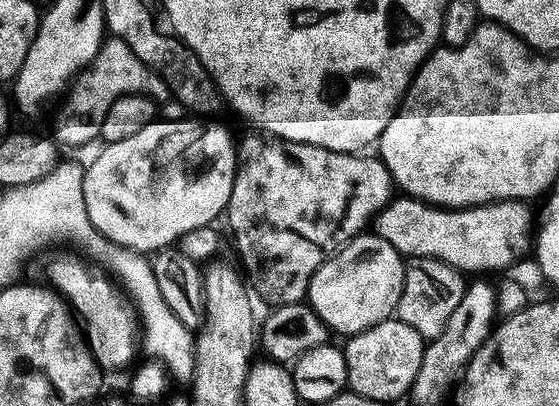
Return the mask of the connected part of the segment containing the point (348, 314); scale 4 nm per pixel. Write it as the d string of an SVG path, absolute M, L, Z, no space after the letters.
M364 231L352 241L348 241L342 249L331 254L322 267L311 276L307 288L306 300L316 315L326 323L328 330L335 329L342 335L360 333L377 323L388 320L394 314L397 303L401 299L403 286L404 254L399 253L385 238L375 231Z

